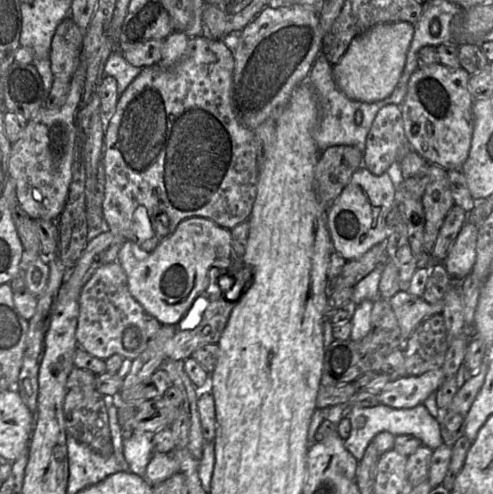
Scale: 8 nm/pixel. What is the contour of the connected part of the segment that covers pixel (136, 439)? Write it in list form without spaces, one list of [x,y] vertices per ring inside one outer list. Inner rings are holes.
[[[133,432],[129,439],[122,441],[123,455],[128,465],[128,471],[143,477],[146,467],[154,452],[151,435],[143,432]]]

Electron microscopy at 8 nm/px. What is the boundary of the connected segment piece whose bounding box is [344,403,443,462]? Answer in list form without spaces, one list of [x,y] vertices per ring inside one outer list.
[[[424,403],[412,408],[392,408],[384,404],[374,407],[352,408],[346,411],[345,415],[350,420],[351,431],[349,437],[344,440],[344,446],[358,462],[362,459],[367,446],[380,432],[389,432],[395,437],[412,435],[422,442],[422,446],[432,450],[443,444],[440,423],[430,414]]]

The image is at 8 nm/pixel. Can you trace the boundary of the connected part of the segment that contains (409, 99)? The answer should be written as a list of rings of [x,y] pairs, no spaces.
[[[441,63],[418,68],[411,74],[407,94],[399,105],[405,136],[413,150],[446,170],[460,170],[469,155],[474,126],[470,76],[462,67],[452,69]]]

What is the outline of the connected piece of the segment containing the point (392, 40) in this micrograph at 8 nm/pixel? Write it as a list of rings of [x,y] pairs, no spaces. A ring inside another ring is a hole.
[[[386,22],[353,38],[345,54],[333,66],[337,87],[348,98],[360,102],[377,102],[390,96],[404,70],[414,31],[414,25],[409,22]]]

